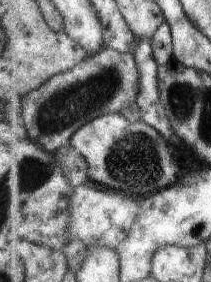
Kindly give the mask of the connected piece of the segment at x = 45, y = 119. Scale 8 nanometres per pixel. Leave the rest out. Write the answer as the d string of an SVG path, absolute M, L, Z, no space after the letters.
M107 47L84 60L77 68L54 76L41 88L25 98L23 119L31 140L39 143L47 152L57 152L71 145L71 138L87 122L107 113L124 112L138 102L141 71L135 52L124 53Z

